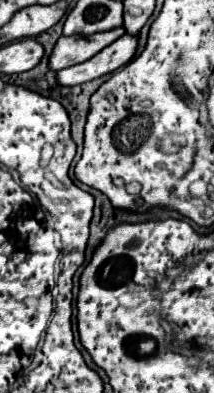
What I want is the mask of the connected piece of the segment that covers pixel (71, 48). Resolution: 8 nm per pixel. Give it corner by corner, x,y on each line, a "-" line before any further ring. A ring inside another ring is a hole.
119,26
111,32
99,32
91,36
61,36
49,58
49,68
59,72
63,68
81,64
93,58
97,52
101,52
105,46
109,46
117,38
121,38
123,34
125,34
125,28

